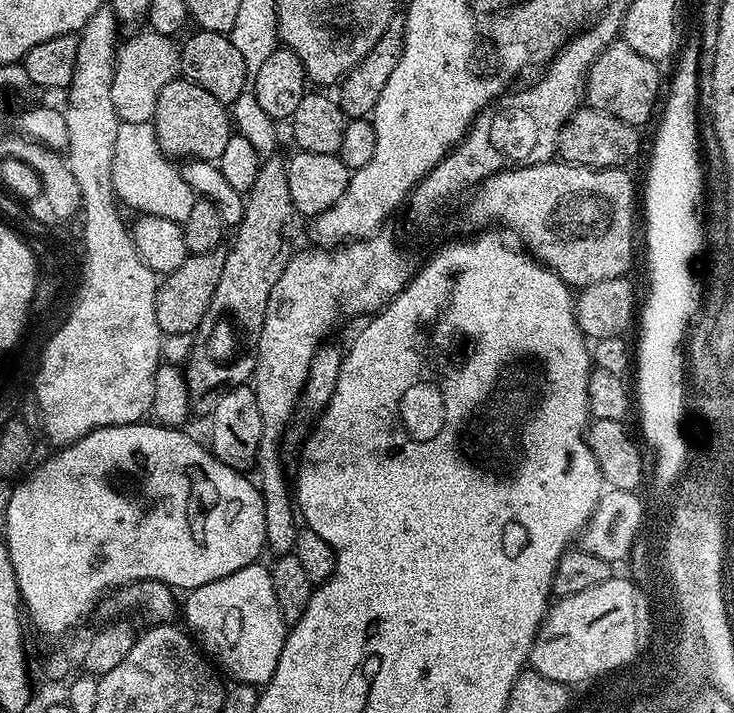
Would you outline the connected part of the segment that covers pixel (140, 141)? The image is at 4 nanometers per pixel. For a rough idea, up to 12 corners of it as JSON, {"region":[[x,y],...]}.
{"region":[[122,122],[112,191],[177,222],[197,199],[150,122]]}

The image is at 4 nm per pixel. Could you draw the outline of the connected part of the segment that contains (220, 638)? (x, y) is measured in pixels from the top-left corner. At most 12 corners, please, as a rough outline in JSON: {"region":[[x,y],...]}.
{"region":[[257,562],[206,582],[182,616],[238,684],[270,682],[286,625]]}

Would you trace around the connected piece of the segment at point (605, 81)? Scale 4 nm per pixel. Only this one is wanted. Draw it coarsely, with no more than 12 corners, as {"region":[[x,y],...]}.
{"region":[[626,43],[598,54],[587,107],[644,126],[662,96],[657,61]]}

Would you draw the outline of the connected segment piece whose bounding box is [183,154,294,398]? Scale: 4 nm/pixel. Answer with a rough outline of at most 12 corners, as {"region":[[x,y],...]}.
{"region":[[272,154],[183,369],[192,398],[247,385],[292,248],[288,165]]}

